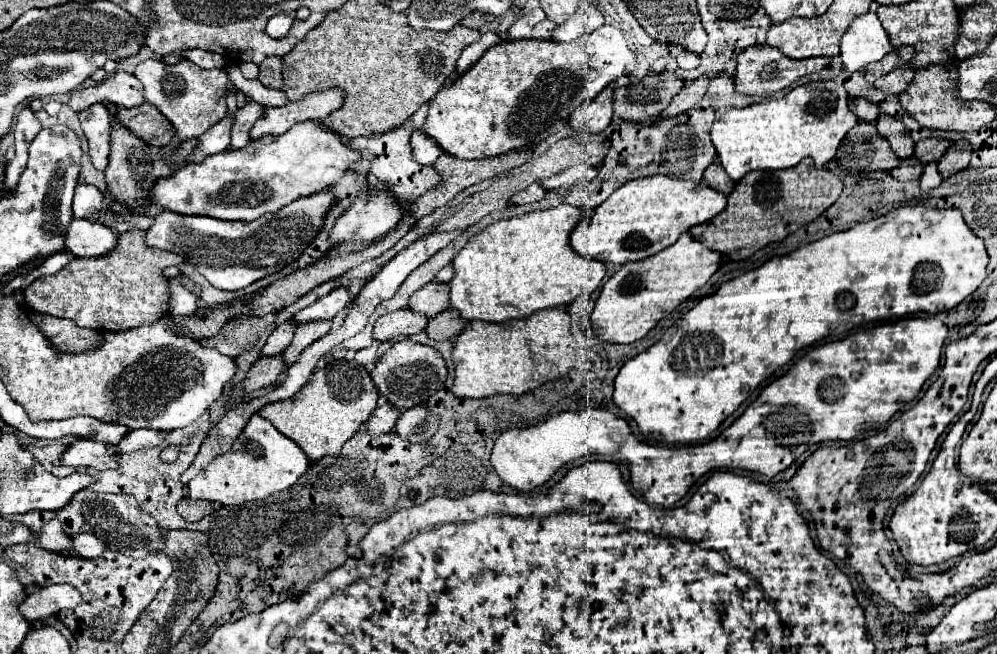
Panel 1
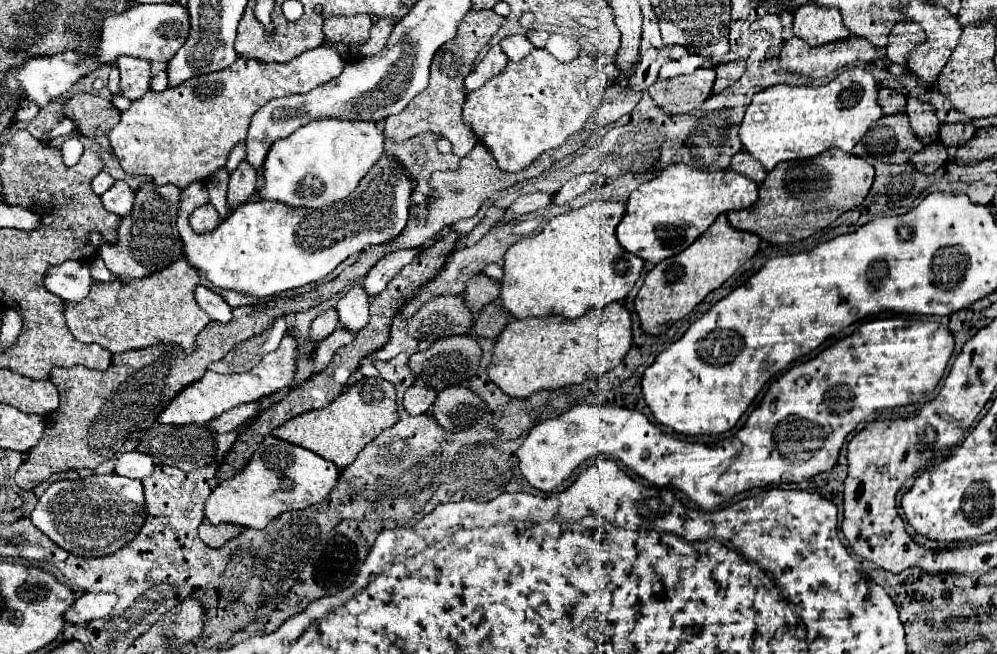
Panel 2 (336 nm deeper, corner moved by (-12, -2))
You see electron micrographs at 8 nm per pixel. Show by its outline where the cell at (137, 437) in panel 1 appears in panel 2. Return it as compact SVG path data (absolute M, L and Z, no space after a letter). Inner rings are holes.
M250 403L250 405L238 405L222 415L218 415L216 419L208 421L208 429L210 433L214 435L222 435L222 433L228 433L228 431L234 431L238 425L242 425L244 421L248 421L250 417L254 417L256 413L260 411L260 405L258 403Z

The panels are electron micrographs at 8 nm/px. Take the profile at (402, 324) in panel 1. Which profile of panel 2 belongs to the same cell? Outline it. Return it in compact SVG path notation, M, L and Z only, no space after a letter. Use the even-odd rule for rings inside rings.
M460 295L434 297L424 303L418 313L406 323L406 333L414 339L436 341L448 335L466 335L472 327L472 311Z

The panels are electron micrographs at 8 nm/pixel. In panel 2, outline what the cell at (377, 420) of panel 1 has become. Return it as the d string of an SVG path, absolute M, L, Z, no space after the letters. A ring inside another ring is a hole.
M412 385L404 393L402 403L404 403L404 409L406 409L408 415L422 415L422 413L426 413L432 407L434 399L436 399L434 389L422 387L422 385Z

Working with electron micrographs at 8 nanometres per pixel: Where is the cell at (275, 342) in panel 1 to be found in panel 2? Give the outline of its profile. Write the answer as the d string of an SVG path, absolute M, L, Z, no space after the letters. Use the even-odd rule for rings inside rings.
M330 309L330 311L324 311L322 315L318 315L312 325L310 325L310 333L308 333L308 339L318 343L322 339L326 339L338 325L338 313L336 309Z

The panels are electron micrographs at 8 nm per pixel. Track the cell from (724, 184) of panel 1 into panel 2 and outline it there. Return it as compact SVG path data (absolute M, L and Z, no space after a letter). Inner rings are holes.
M744 149L732 157L730 169L744 175L744 177L748 177L750 181L754 181L758 185L766 179L766 171L762 169L762 165L758 165L758 161L754 161L754 157L750 157Z

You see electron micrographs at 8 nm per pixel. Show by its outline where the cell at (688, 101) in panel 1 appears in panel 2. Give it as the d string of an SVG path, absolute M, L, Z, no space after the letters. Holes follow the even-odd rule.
M730 61L730 63L720 63L716 65L716 81L712 93L722 93L726 87L734 85L742 73L744 73L744 61Z

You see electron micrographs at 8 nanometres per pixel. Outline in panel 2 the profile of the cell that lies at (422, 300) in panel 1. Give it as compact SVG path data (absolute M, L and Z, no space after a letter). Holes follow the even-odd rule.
M476 275L472 277L468 283L466 283L466 289L464 289L464 301L468 305L470 311L478 313L484 305L492 303L500 293L500 285L498 281L486 277L486 275Z

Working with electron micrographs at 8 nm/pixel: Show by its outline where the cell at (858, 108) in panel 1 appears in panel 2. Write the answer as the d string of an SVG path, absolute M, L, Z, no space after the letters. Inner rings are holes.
M880 91L878 105L882 107L882 111L886 115L900 113L904 109L904 105L906 105L906 97L902 93L894 93L894 91Z

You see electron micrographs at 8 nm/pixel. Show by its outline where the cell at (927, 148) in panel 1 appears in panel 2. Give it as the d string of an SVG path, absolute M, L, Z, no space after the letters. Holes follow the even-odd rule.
M952 123L952 125L942 125L940 127L940 141L944 143L944 147L960 147L966 141L970 141L972 135L974 135L972 125Z

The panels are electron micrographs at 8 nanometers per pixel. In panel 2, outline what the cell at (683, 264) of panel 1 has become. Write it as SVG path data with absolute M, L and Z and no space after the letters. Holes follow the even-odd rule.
M726 215L718 217L718 221L714 221L714 225L710 225L710 229L706 229L706 233L702 233L694 245L658 263L650 273L646 273L644 285L634 299L642 331L646 335L662 335L678 319L686 317L710 291L718 289L728 277L732 277L734 271L758 251L758 245L758 235L732 229Z

